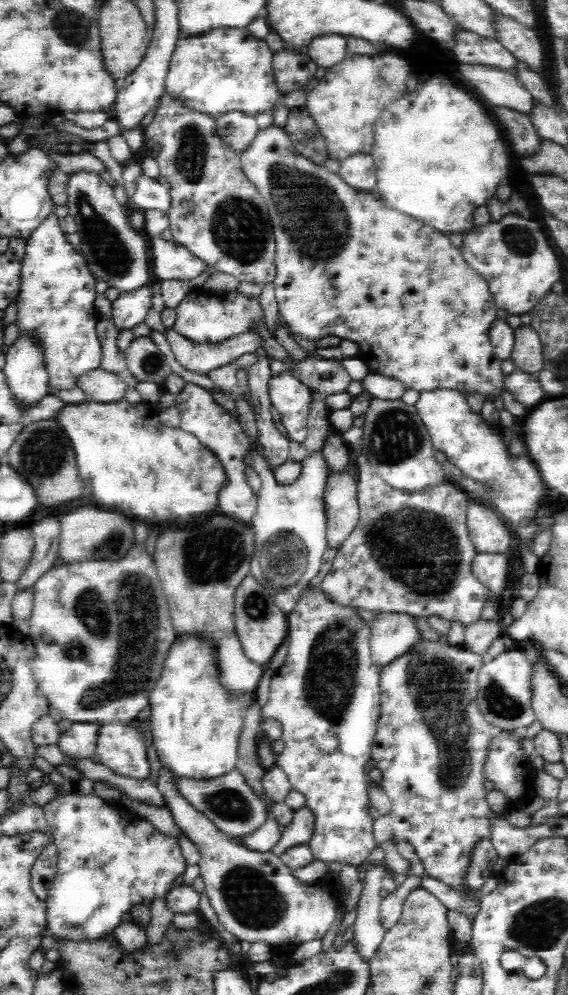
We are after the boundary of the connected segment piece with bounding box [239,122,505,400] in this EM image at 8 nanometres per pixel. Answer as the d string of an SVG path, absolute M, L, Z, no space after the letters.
M273 124L266 128L265 130L259 130L256 137L254 137L250 144L241 152L239 155L239 159L241 162L241 169L243 173L246 175L246 178L254 184L254 186L259 190L259 193L262 195L264 202L267 204L269 208L269 217L271 220L271 225L273 226L273 233L275 238L275 264L277 269L277 276L273 280L273 284L275 286L275 299L277 300L277 306L279 310L279 314L282 314L282 318L284 318L285 322L288 326L299 334L306 338L306 340L310 340L312 342L318 341L319 338L330 336L337 336L338 338L344 340L351 340L352 342L358 343L359 348L362 348L362 360L372 360L374 356L378 358L378 368L369 367L369 372L374 374L381 374L382 376L386 376L388 378L394 378L402 382L402 384L407 389L417 390L419 393L424 390L438 390L438 388L443 387L444 390L458 390L462 394L468 394L468 392L478 392L478 394L482 394L485 400L494 400L498 398L502 394L503 388L503 378L505 375L502 373L500 364L501 360L496 357L496 353L494 352L493 346L491 345L489 339L489 330L490 326L492 326L492 322L496 320L496 311L499 309L495 305L494 297L492 293L489 291L489 286L486 280L482 278L464 259L463 256L460 255L459 248L456 248L452 243L450 243L450 239L446 234L438 232L436 229L432 228L432 225L426 224L424 221L416 220L400 212L399 210L393 209L390 206L384 204L384 202L379 198L375 192L368 193L367 191L356 190L354 186L348 186L347 182L344 182L343 178L340 178L338 173L333 173L329 171L324 165L318 165L311 161L311 159L304 158L303 155L297 152L290 140L290 137L286 135L285 130L280 130L280 128L276 128L276 125Z

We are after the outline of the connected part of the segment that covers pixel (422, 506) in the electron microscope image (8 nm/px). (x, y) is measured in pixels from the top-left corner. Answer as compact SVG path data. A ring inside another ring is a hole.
M361 451L353 463L357 470L359 524L337 550L331 569L320 584L325 597L337 605L362 608L372 613L388 611L420 617L438 615L464 626L480 619L484 604L493 596L471 571L477 552L468 535L467 504L470 495L447 480L422 491L395 490L375 474Z

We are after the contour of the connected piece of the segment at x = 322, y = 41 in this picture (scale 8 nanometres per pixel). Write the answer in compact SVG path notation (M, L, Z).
M326 34L312 40L308 46L309 58L320 68L330 68L348 57L346 38L339 34Z

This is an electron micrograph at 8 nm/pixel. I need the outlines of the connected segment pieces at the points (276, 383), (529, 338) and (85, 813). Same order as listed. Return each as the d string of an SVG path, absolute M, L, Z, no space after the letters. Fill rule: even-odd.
M285 370L269 378L268 396L271 406L282 416L282 424L292 436L290 439L303 443L308 434L308 410L312 402L307 385Z
M522 324L514 330L511 358L516 370L536 376L544 369L541 340L530 325Z
M93 792L90 796L69 793L58 794L43 809L58 853L56 876L45 900L47 933L52 939L81 942L112 935L130 908L165 897L187 866L177 839L159 832L151 823L129 811L124 803L108 803Z

